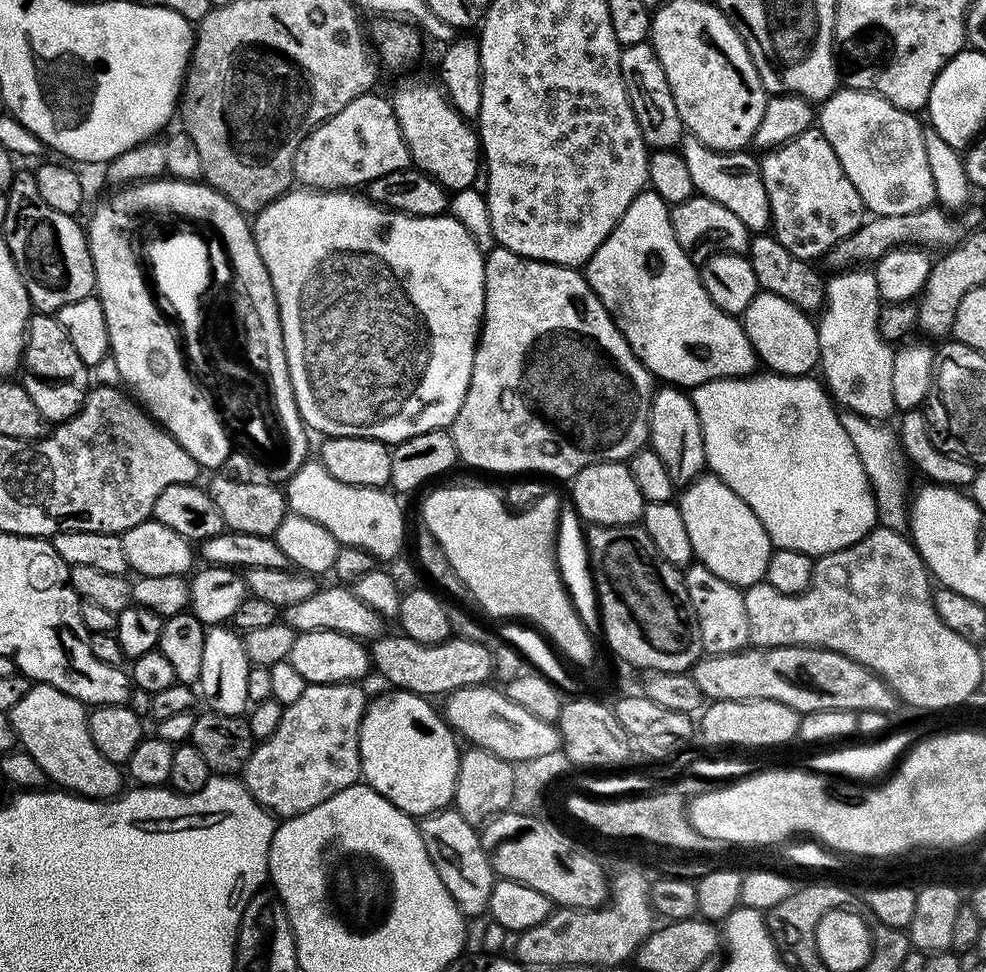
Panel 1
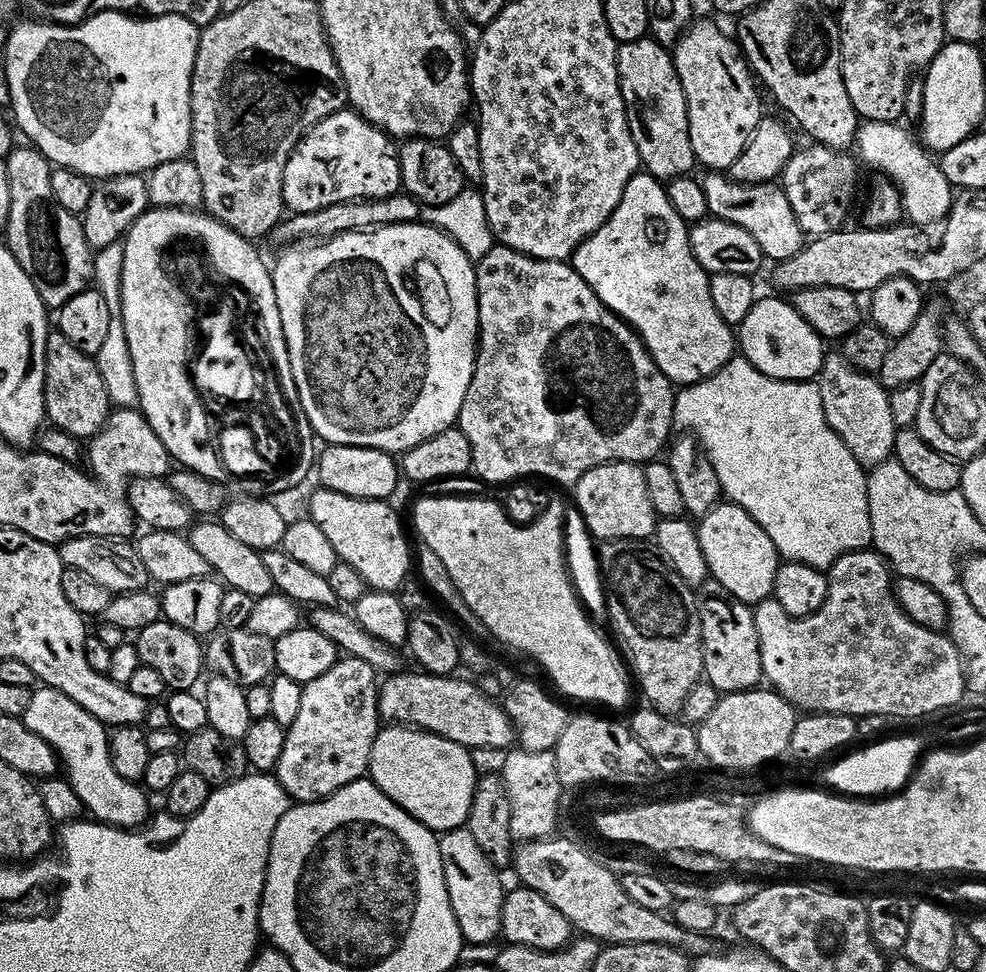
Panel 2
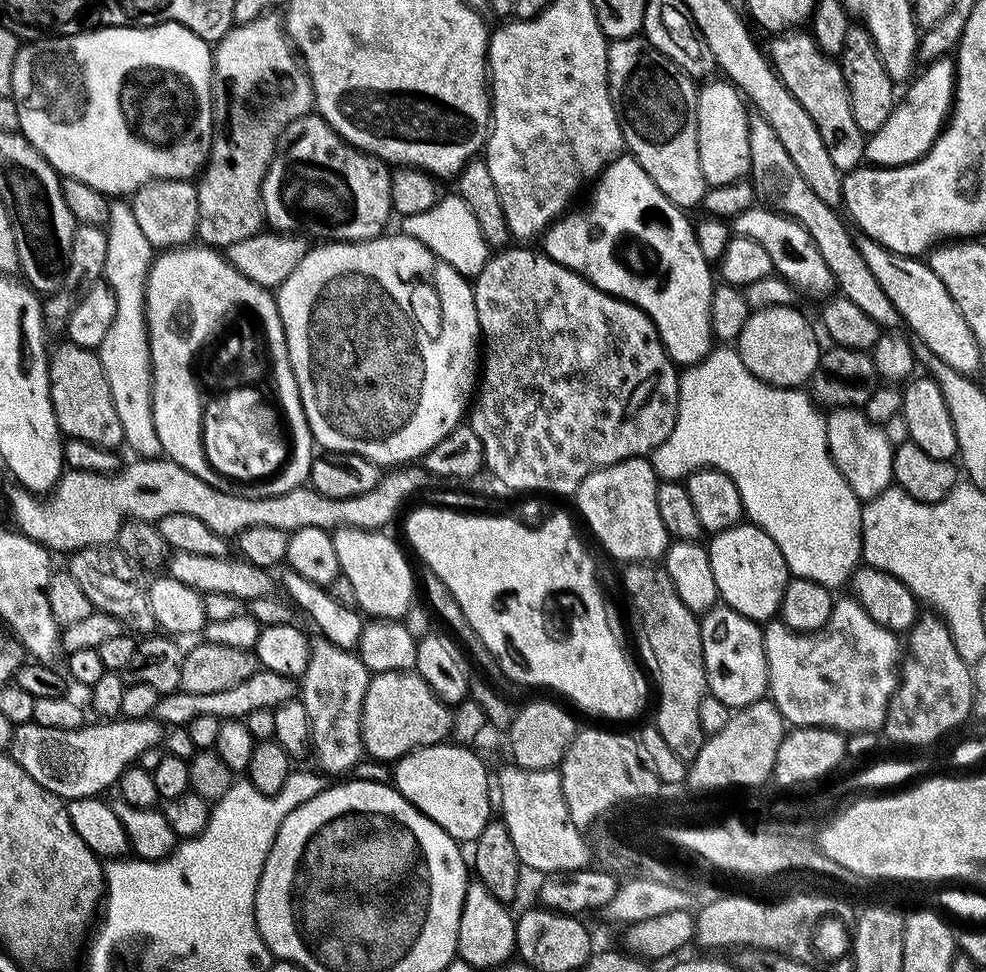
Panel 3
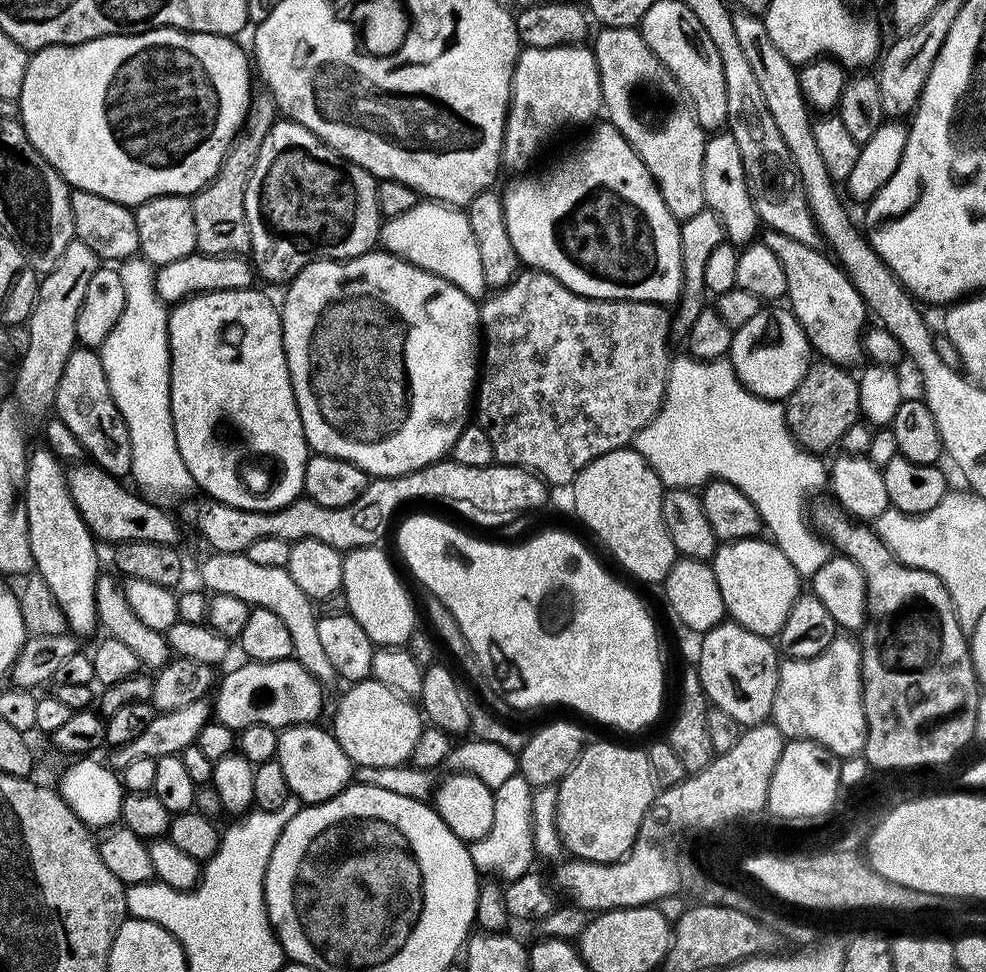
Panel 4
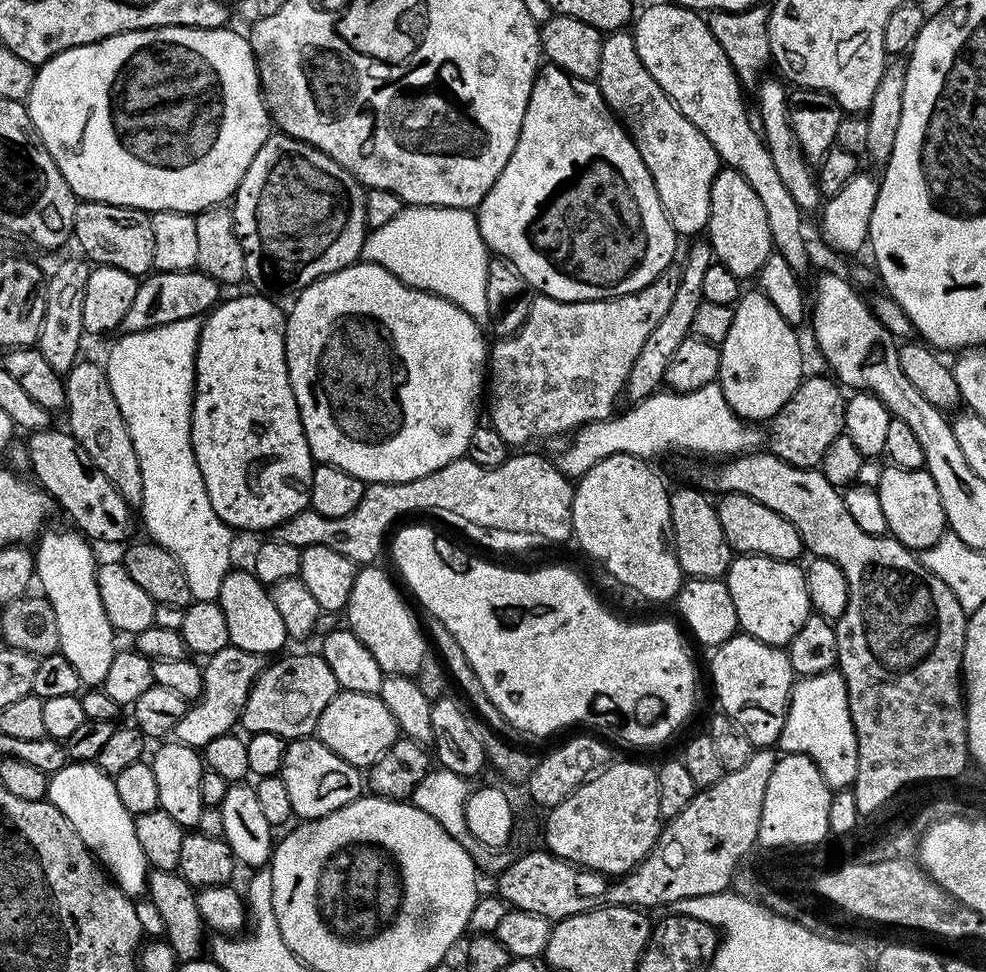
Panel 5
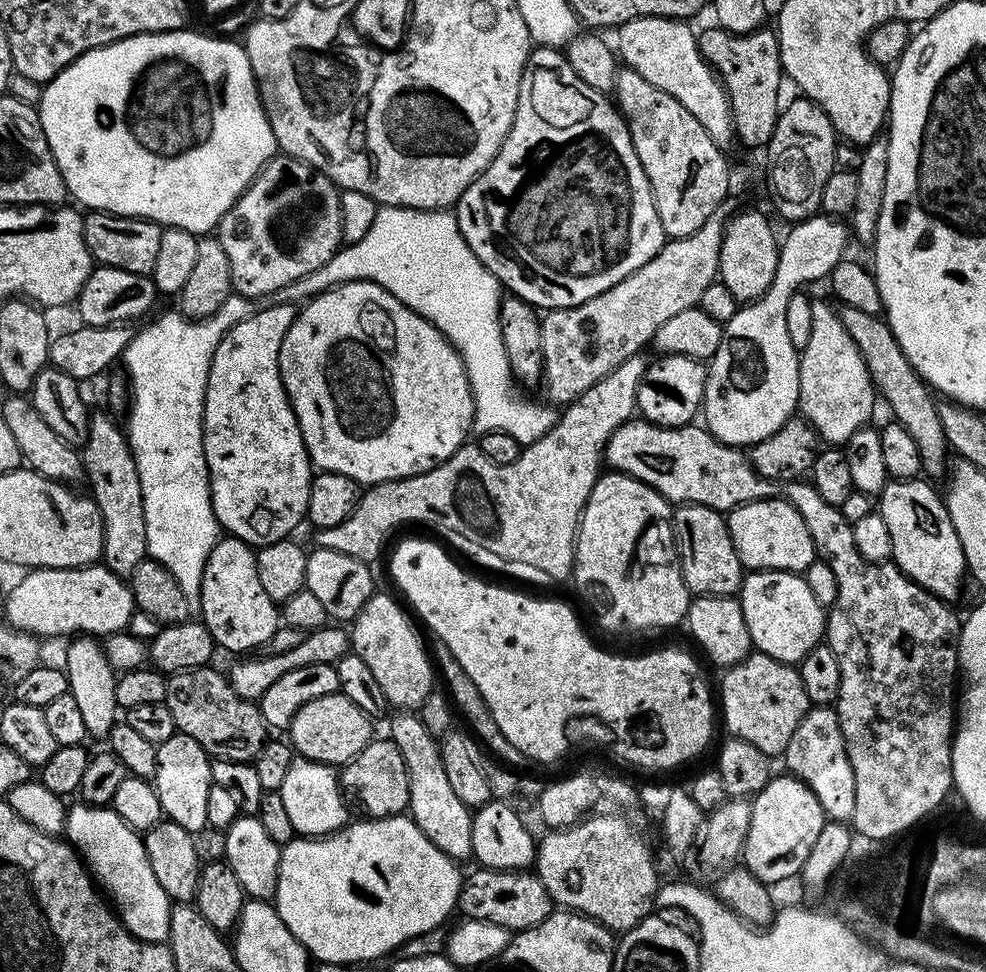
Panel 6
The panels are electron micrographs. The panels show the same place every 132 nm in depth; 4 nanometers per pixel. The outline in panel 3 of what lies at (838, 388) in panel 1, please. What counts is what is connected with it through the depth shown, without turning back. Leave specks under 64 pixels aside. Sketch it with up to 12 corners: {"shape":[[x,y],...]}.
{"shape":[[858,408],[827,413],[828,449],[861,502],[893,487],[893,444]]}

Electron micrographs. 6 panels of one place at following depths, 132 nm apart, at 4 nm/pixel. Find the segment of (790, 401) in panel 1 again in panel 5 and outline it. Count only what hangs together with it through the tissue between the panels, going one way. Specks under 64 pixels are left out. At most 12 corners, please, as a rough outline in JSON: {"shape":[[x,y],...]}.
{"shape":[[716,382],[576,429],[569,477],[614,454],[759,449]]}

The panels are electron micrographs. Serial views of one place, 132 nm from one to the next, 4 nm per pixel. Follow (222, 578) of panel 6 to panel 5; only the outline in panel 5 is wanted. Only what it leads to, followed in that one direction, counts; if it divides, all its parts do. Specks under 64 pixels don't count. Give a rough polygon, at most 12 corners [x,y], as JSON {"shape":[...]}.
{"shape":[[231,570],[218,603],[231,647],[268,658],[289,643],[271,591]]}

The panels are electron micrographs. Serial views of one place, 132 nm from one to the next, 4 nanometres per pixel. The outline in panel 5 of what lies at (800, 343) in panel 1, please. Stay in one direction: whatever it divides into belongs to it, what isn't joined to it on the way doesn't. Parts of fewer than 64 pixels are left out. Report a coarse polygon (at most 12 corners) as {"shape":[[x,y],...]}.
{"shape":[[745,291],[718,383],[771,421],[806,375],[797,329]]}

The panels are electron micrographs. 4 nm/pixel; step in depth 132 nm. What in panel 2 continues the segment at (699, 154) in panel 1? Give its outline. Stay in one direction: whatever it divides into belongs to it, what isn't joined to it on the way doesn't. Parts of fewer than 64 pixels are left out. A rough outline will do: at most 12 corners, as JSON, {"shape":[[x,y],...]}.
{"shape":[[702,183],[709,213],[742,226],[769,261],[804,247],[779,183]]}

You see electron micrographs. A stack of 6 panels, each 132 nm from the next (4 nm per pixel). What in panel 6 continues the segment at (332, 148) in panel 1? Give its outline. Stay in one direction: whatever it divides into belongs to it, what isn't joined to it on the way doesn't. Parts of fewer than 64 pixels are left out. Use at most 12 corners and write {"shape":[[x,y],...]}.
{"shape":[[277,154],[218,225],[235,295],[342,247],[341,189]]}

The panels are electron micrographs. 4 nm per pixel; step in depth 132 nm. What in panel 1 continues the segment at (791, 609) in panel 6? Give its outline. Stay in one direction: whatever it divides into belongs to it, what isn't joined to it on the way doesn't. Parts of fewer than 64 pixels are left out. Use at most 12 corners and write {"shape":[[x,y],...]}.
{"shape":[[705,474],[678,503],[699,563],[741,590],[774,551],[758,514]]}

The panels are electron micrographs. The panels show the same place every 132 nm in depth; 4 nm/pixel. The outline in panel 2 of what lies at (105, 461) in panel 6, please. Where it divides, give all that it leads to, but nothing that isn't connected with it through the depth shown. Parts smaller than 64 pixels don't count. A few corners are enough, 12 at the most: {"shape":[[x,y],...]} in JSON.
{"shape":[[48,333],[44,410],[55,427],[91,438],[108,420],[93,357]]}

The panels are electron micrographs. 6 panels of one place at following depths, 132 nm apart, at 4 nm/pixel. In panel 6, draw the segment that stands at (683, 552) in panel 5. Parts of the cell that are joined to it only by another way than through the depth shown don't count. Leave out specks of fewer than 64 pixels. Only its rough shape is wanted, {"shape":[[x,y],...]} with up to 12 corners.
{"shape":[[673,511],[680,573],[696,596],[736,596],[746,569],[725,513]]}

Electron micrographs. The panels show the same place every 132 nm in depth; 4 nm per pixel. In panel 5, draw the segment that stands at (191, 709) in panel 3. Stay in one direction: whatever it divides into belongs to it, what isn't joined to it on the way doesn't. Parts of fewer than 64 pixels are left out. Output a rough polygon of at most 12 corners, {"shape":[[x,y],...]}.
{"shape":[[323,656],[273,659],[240,715],[245,733],[315,733],[341,689]]}

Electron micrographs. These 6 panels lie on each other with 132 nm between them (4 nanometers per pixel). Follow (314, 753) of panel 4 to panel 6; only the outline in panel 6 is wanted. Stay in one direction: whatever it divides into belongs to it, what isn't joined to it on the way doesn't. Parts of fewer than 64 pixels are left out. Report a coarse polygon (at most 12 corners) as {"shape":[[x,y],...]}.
{"shape":[[293,758],[280,793],[297,837],[349,823],[337,769]]}

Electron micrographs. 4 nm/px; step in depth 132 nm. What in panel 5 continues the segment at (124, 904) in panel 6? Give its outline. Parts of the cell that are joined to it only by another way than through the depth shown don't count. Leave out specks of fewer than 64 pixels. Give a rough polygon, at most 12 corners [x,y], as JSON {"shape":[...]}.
{"shape":[[92,762],[49,775],[66,814],[126,895],[145,895],[150,865],[113,777]]}

